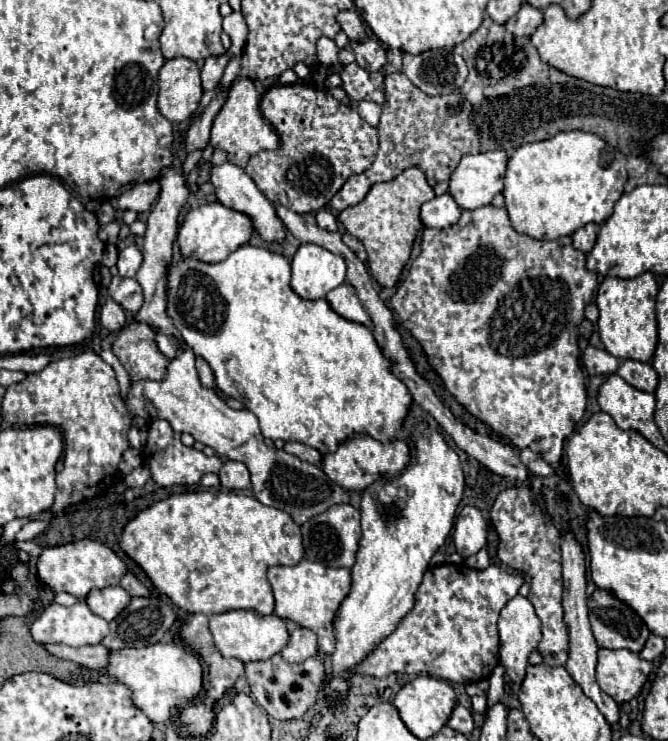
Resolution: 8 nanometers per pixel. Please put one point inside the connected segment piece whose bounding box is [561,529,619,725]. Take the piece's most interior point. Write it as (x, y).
(583, 654)

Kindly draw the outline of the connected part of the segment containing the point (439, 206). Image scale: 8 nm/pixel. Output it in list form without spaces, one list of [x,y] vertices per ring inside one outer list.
[[[439,195],[421,207],[421,223],[433,229],[447,229],[459,221],[461,209],[451,195]]]

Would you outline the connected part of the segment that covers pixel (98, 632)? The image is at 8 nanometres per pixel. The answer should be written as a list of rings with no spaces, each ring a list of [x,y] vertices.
[[[85,601],[63,607],[51,603],[31,625],[37,643],[63,643],[71,647],[97,645],[109,633],[109,623],[91,613]]]

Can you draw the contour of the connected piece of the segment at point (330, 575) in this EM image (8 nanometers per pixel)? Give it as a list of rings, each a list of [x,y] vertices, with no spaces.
[[[299,561],[293,567],[269,567],[267,579],[271,583],[275,595],[275,615],[283,619],[291,619],[301,627],[311,629],[319,639],[319,649],[331,655],[335,649],[335,635],[333,635],[333,619],[337,607],[347,597],[351,589],[351,571],[349,569],[333,569],[313,561]]]

